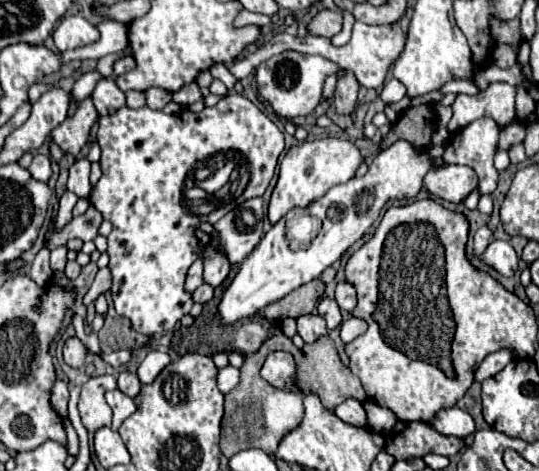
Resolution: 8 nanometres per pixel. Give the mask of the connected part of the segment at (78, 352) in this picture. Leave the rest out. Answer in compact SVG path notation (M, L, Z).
M69 337L63 345L63 359L69 367L81 367L83 361L85 361L85 355L87 355L87 349L85 345L81 343L79 337Z

